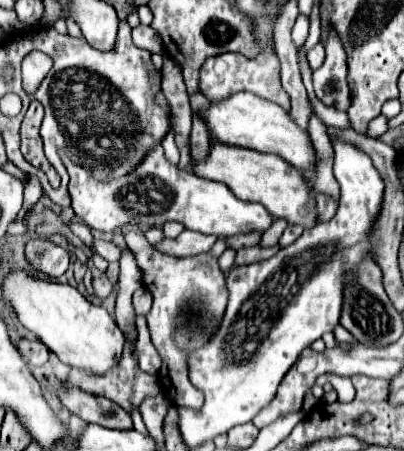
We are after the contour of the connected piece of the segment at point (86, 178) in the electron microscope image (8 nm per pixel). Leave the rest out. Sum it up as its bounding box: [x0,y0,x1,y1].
[64,145,274,235]

